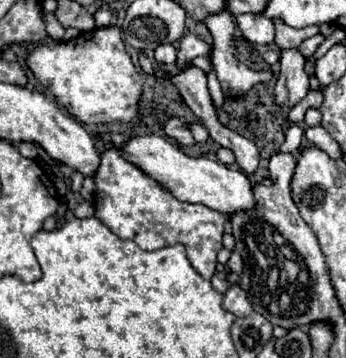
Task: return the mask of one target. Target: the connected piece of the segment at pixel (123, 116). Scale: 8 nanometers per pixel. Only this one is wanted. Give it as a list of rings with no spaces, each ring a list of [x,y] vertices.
[[[117,26],[95,28],[91,32],[79,34],[79,38],[69,42],[53,42],[51,46],[41,42],[27,54],[27,66],[35,78],[47,86],[47,90],[59,100],[67,112],[83,124],[107,124],[107,122],[135,122],[137,120],[137,102],[141,96],[143,76],[133,68],[131,58],[121,40],[121,30]]]

